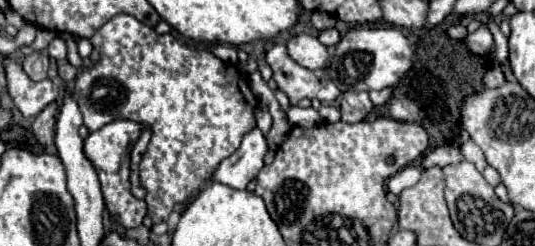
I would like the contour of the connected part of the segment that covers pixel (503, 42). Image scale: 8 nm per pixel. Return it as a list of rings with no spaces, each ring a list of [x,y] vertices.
[[[493,18],[488,19],[488,27],[493,36],[498,61],[501,63],[507,61],[509,57],[508,38],[504,37]]]

